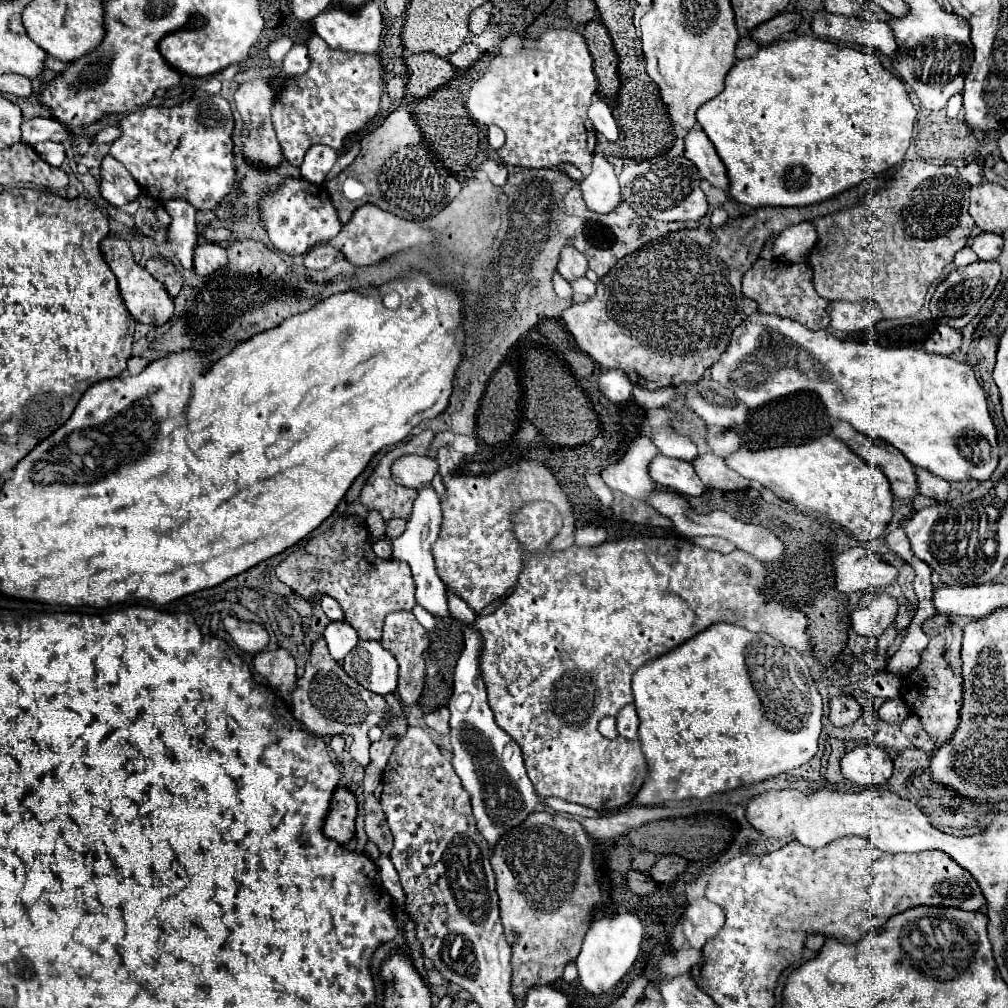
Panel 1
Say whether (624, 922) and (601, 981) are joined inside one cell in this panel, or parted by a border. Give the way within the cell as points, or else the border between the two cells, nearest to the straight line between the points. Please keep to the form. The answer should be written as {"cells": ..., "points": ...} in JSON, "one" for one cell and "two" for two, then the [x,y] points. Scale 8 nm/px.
{"cells":"one","points":[[608,959]]}

